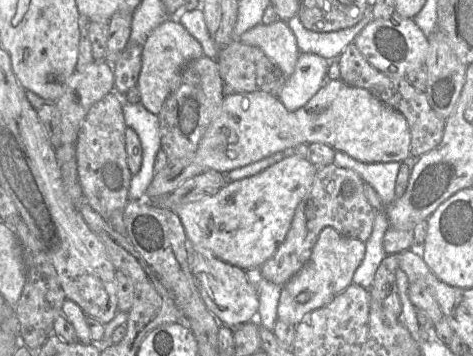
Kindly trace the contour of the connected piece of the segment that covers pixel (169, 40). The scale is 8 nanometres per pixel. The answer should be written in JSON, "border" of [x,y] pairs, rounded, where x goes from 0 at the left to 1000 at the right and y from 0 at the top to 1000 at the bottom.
{"border":[[[362,48],[328,79],[302,126],[298,152],[300,185],[290,244],[300,295],[334,323],[351,275],[378,244],[391,185],[429,154],[425,124],[374,59],[374,48]]]}

